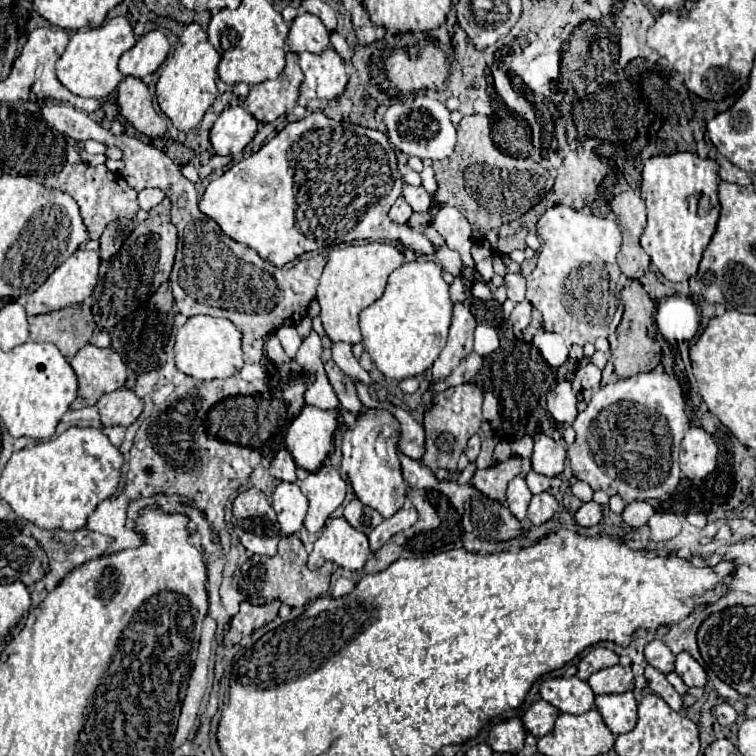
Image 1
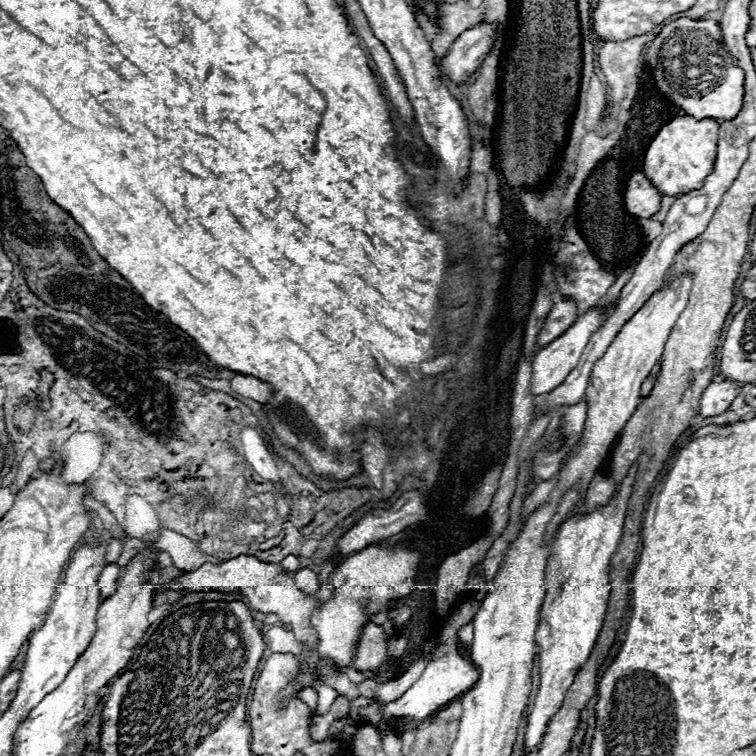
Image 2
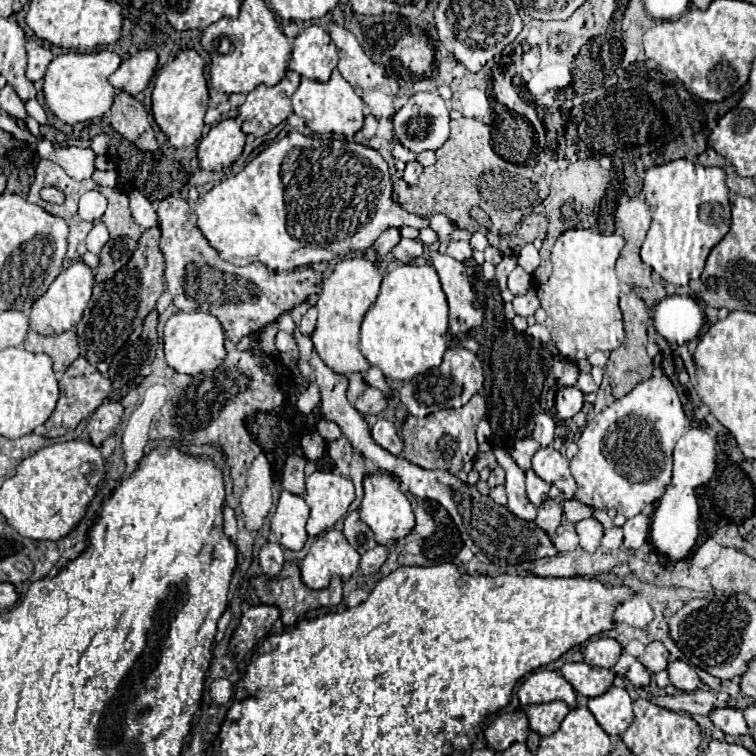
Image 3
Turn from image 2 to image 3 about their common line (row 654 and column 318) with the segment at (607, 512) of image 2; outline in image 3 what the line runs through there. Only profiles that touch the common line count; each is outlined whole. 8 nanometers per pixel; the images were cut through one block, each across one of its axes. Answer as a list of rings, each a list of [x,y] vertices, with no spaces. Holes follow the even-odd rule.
[[[336,528],[326,530],[308,550],[300,564],[302,580],[312,590],[328,586],[334,574],[350,578],[358,570],[360,554],[348,544],[344,534]]]

